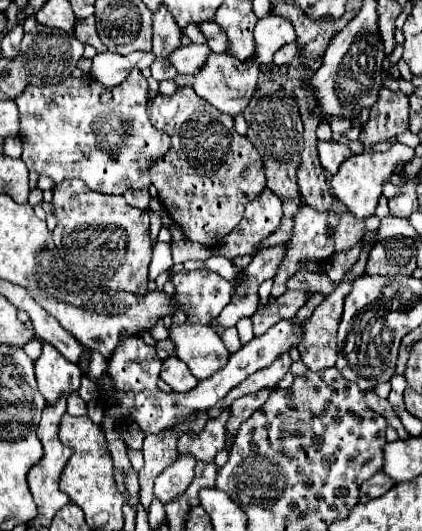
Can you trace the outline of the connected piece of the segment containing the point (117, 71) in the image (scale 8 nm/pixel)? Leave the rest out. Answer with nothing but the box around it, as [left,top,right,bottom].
[91,52,153,90]

